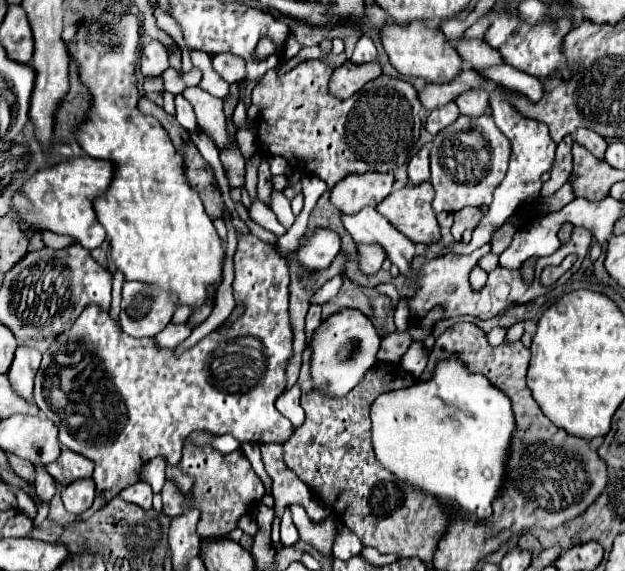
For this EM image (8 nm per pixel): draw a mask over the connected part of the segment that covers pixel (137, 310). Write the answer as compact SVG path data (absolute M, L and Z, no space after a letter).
M125 283L121 301L121 329L131 337L155 337L163 331L177 305L173 307L173 295L147 283Z

